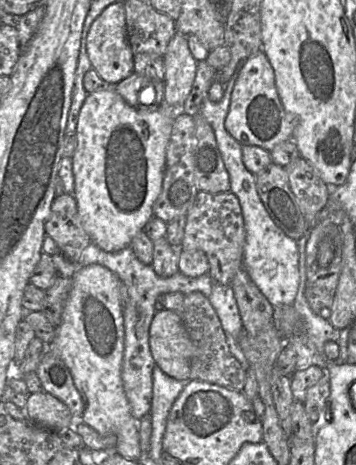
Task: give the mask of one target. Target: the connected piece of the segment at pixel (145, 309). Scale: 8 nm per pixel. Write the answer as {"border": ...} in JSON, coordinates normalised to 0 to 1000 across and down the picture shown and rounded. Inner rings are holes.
{"border":[[[256,520],[230,542],[216,572],[236,574],[278,568],[320,585],[343,604],[362,630],[362,647],[346,662],[348,682],[348,761],[340,789],[340,813],[348,841],[365,871],[368,890],[382,903],[421,890],[430,858],[430,796],[438,785],[421,748],[421,701],[441,671],[435,652],[447,634],[506,628],[517,634],[565,628],[587,641],[598,602],[587,589],[559,596],[528,596],[508,585],[458,598],[444,594],[424,570],[399,566],[368,529],[329,542],[298,542]]]}

